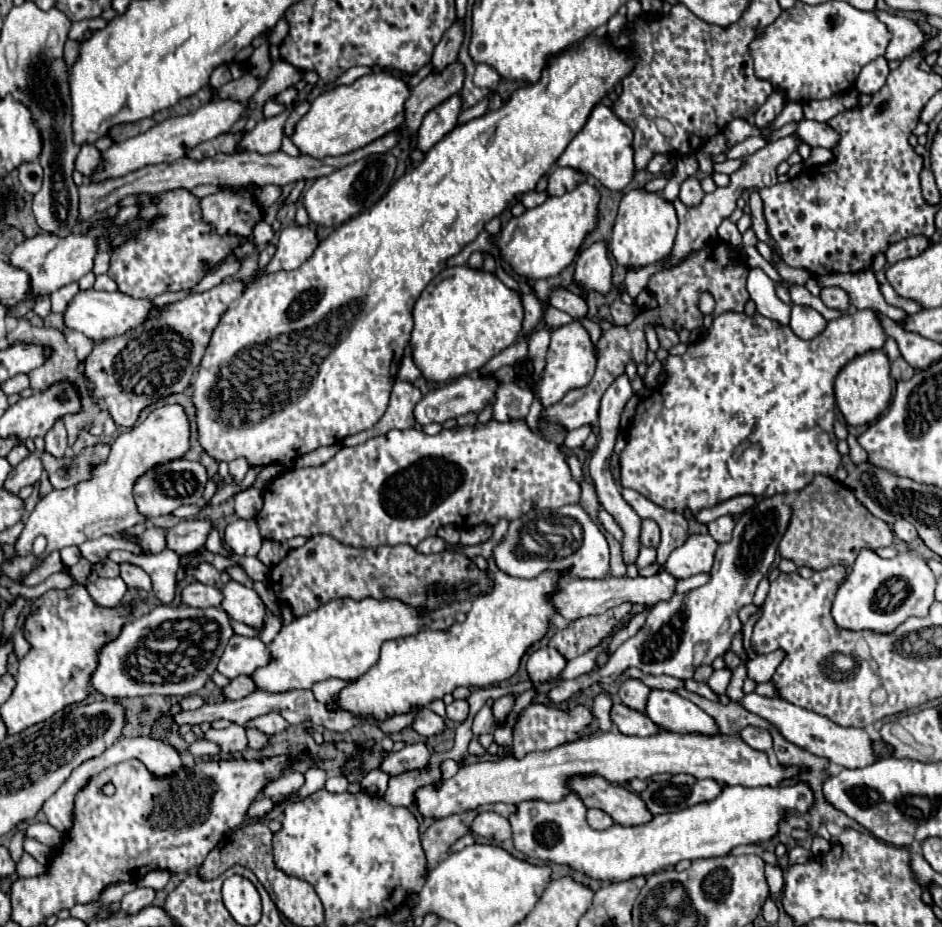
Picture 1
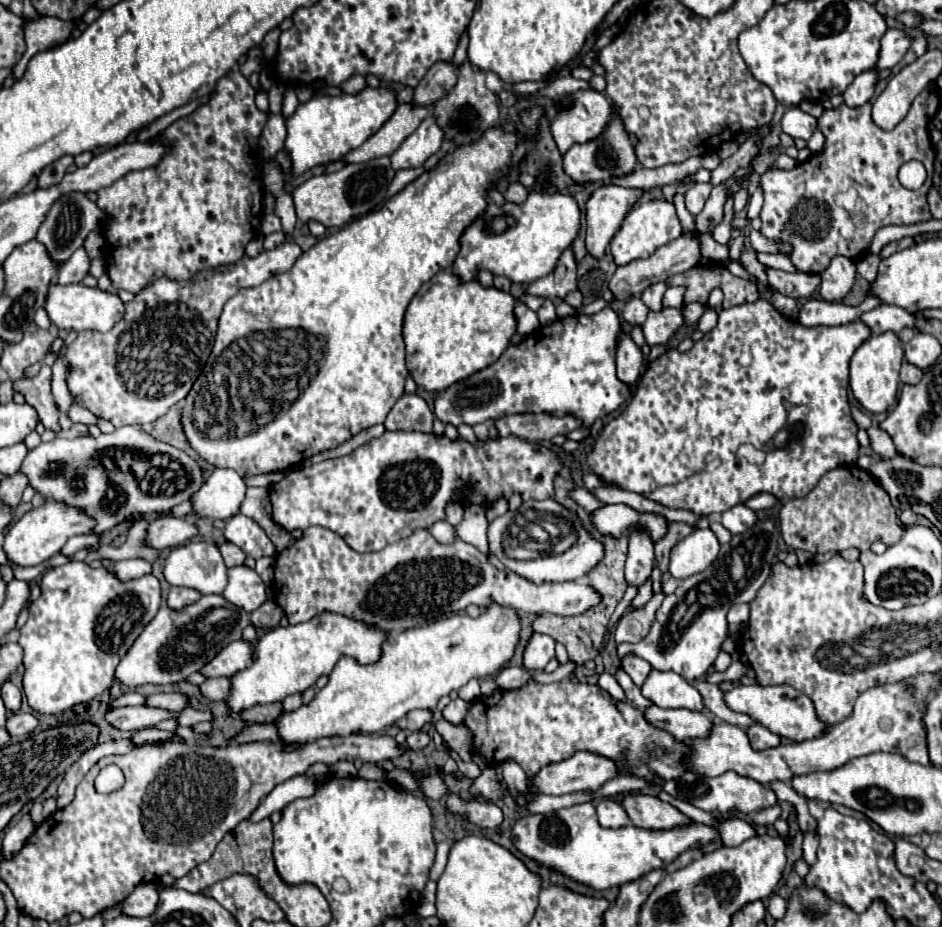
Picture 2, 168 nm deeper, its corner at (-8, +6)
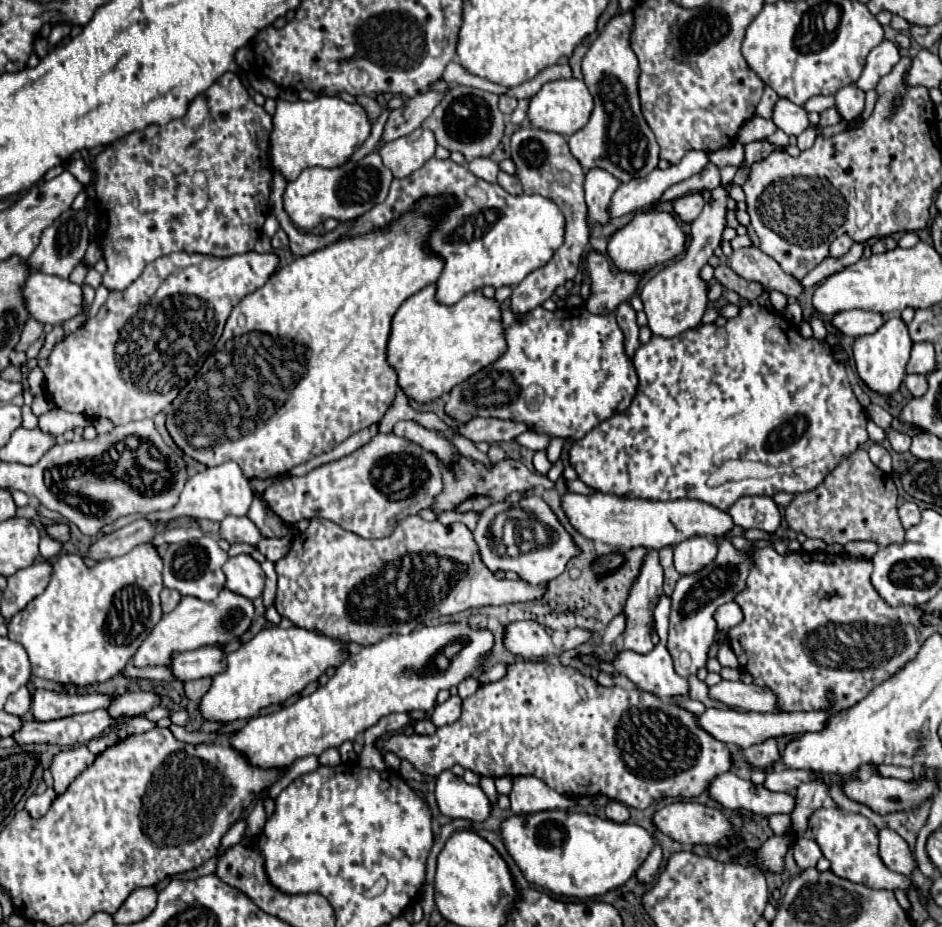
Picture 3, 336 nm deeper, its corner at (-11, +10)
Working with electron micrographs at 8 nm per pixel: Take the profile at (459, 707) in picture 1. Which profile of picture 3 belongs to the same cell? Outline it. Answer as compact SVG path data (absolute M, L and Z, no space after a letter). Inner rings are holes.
M451 695L445 703L435 705L435 709L431 713L431 721L437 727L443 727L443 725L451 725L453 721L457 721L459 715L461 715L461 697Z

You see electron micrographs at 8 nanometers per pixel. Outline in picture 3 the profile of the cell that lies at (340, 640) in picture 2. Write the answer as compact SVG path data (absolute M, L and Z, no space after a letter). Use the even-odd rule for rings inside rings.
M271 627L259 631L237 651L225 657L225 671L213 675L209 691L199 701L199 713L205 721L229 723L249 719L259 709L273 703L283 703L295 693L301 693L311 681L319 679L327 667L337 667L347 659L345 645L315 631L301 627Z

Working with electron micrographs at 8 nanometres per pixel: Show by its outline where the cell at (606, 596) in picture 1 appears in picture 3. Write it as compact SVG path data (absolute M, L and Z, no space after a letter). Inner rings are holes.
M409 515L397 521L393 533L383 539L363 539L357 533L345 531L329 519L311 519L311 525L293 537L291 551L275 563L277 595L275 609L293 625L333 637L341 643L373 645L387 635L411 633L423 621L429 623L439 615L455 615L471 607L509 605L539 599L545 587L529 585L521 579L497 579L481 561L479 549L471 531L463 523L441 525L425 521L419 515Z

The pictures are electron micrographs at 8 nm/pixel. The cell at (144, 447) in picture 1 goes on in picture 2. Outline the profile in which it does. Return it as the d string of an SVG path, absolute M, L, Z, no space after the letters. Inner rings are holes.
M44 501L42 507L28 511L18 523L8 527L4 539L4 551L8 559L12 559L18 565L38 565L48 557L56 555L70 537L80 533L90 533L92 529L94 529L94 517L82 513L82 509L74 505L66 505L64 501Z

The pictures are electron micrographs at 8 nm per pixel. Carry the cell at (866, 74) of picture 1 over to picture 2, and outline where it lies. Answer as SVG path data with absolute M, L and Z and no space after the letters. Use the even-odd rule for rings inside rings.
M870 69L866 73L860 73L852 85L846 89L844 93L844 103L848 107L858 107L864 105L872 95L874 95L874 87L878 81L878 69Z

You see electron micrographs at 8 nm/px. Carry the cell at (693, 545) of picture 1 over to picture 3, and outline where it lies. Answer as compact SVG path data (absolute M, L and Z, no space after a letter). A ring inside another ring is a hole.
M689 537L675 547L675 569L681 575L697 573L717 555L717 543L709 537Z

